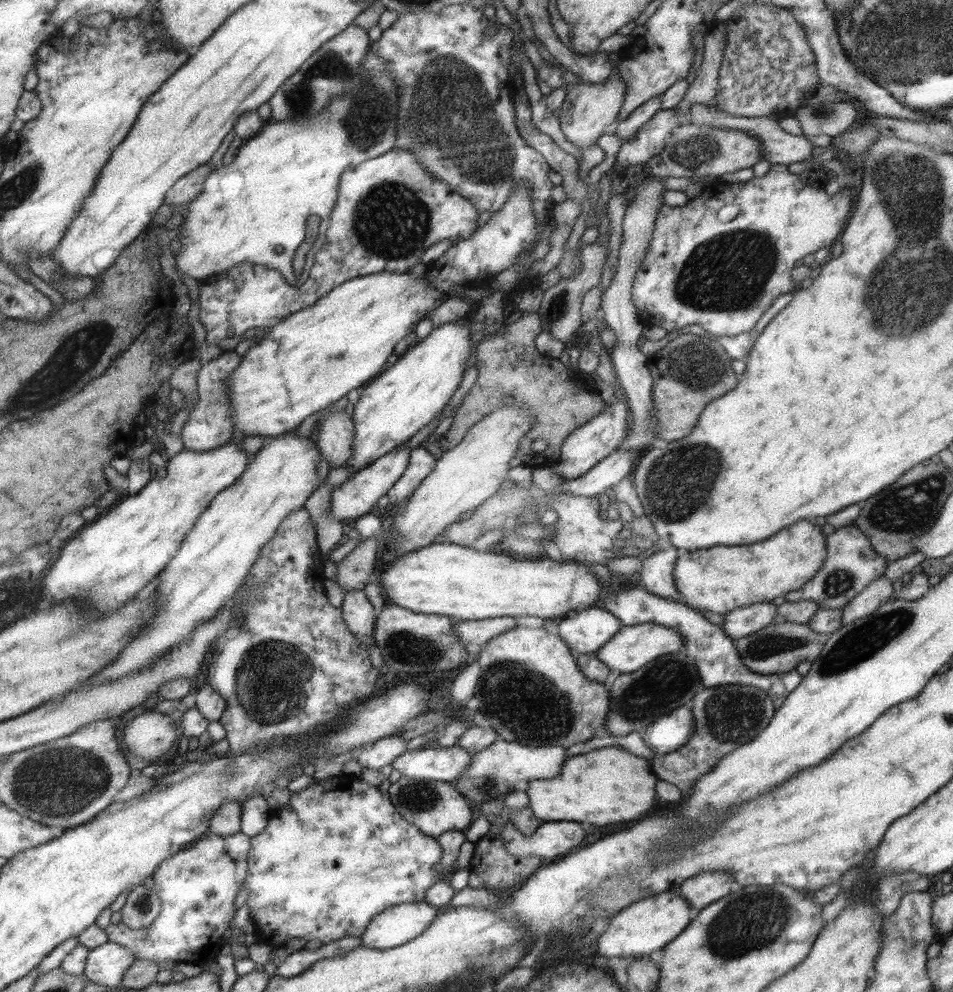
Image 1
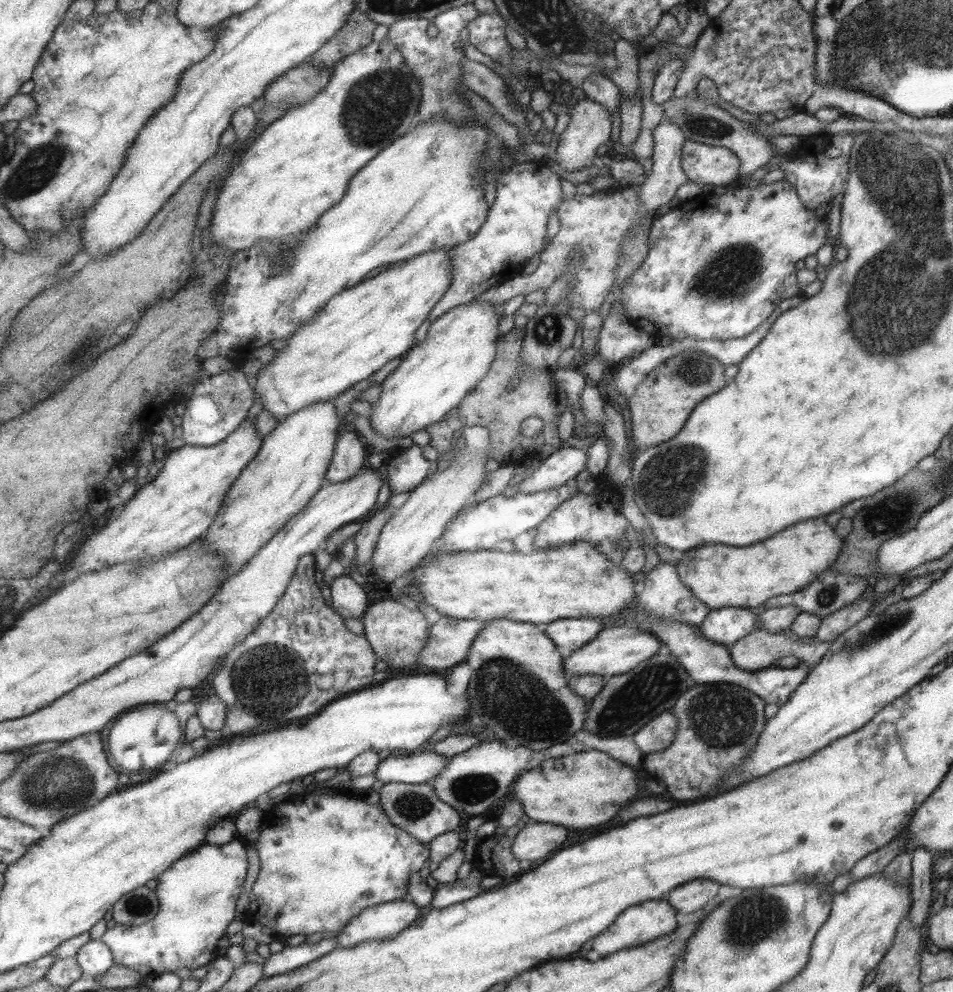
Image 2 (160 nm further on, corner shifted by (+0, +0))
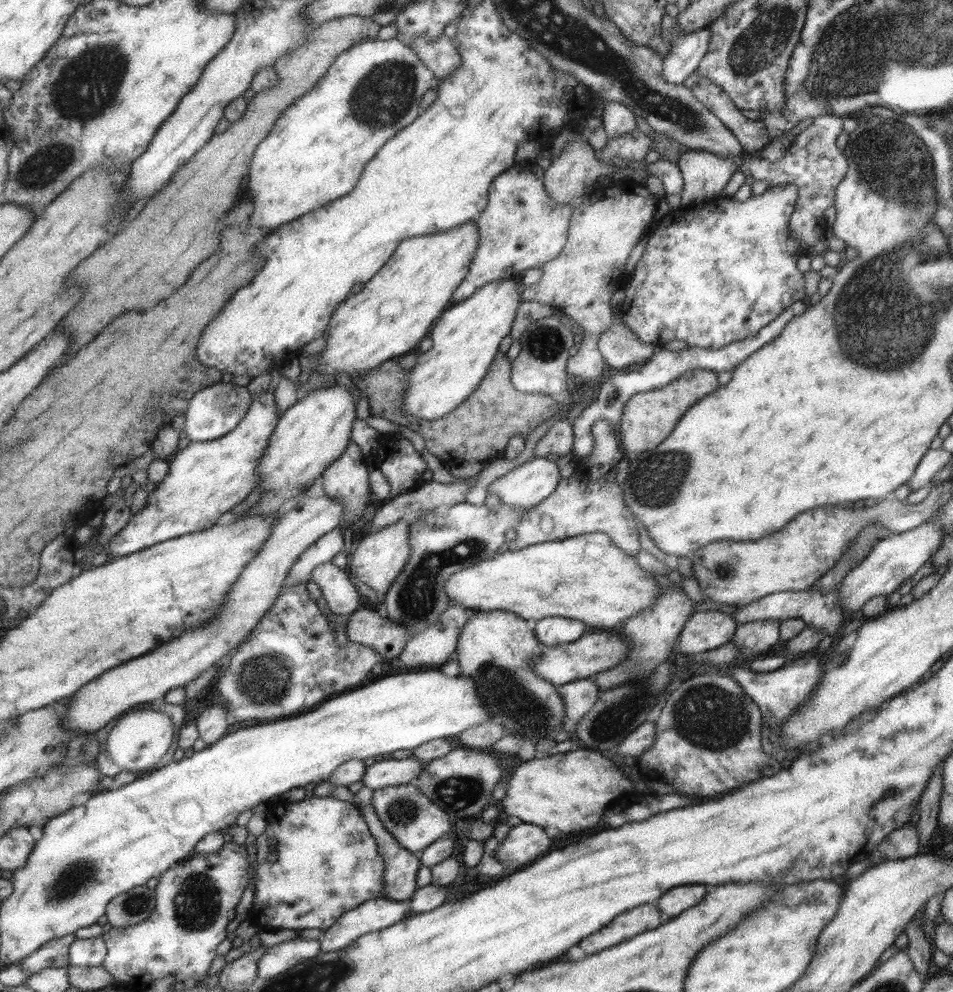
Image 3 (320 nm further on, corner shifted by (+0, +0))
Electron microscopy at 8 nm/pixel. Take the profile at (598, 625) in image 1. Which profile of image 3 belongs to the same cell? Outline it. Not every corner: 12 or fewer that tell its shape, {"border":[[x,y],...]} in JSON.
{"border":[[560,616],[537,620],[533,633],[545,646],[570,643],[583,623]]}

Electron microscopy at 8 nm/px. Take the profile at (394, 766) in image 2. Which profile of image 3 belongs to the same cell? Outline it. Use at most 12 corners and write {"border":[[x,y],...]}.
{"border":[[388,756],[366,766],[361,784],[375,791],[411,783],[424,761]]}

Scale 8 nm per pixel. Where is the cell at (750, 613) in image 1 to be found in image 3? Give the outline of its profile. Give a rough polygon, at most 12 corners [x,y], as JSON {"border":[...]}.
{"border":[[693,611],[676,636],[679,654],[729,642],[737,623],[720,611]]}

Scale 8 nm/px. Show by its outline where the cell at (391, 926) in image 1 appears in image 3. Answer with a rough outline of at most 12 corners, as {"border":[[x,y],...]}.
{"border":[[366,900],[343,912],[318,939],[319,953],[409,914],[408,901]]}

